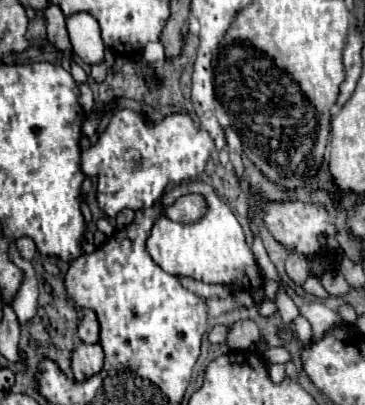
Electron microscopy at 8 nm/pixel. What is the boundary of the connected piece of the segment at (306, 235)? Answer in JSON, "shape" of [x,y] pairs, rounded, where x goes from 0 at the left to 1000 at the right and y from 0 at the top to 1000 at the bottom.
{"shape":[[[718,499],[712,509],[723,519],[723,548],[729,548],[734,568],[789,617],[816,617],[822,627],[855,632],[855,627],[866,627],[877,617],[877,583],[921,578],[921,563],[904,553],[899,523],[888,514],[877,514],[871,504],[827,504],[827,499],[745,504],[745,499]]]}

